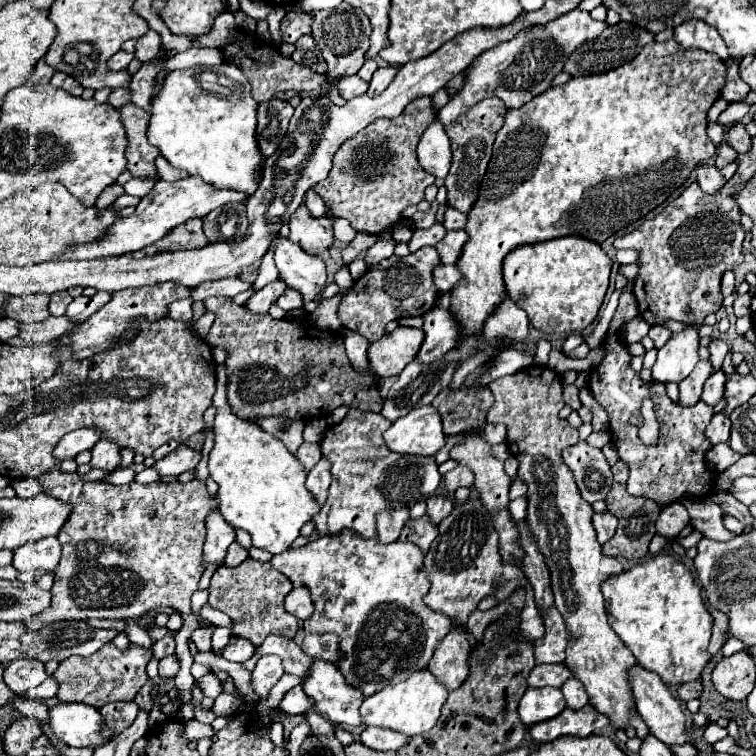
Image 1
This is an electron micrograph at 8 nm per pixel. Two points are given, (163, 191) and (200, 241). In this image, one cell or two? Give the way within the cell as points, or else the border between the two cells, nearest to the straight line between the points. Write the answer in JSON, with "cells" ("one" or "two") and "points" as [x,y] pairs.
{"cells":"two","points":[[132,253],[143,250],[160,241],[174,228],[184,224],[185,221],[196,218],[202,219]]}

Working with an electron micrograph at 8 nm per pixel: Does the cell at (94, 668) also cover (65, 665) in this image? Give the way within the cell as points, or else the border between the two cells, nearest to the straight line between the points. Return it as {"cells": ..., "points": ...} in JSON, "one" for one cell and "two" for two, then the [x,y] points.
{"cells":"one","points":[[79,669]]}

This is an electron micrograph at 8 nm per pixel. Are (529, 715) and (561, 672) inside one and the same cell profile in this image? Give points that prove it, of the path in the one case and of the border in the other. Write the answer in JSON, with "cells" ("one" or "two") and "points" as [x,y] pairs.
{"cells":"two","points":[[529,687],[541,688],[544,686],[551,686],[554,688],[561,689]]}

